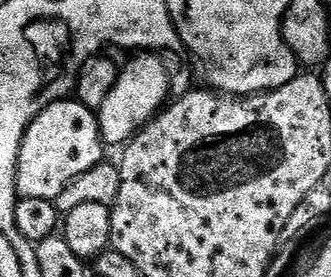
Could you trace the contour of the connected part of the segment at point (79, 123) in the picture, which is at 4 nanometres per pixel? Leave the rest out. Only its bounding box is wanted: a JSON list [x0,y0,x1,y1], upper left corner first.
[17,100,107,200]

